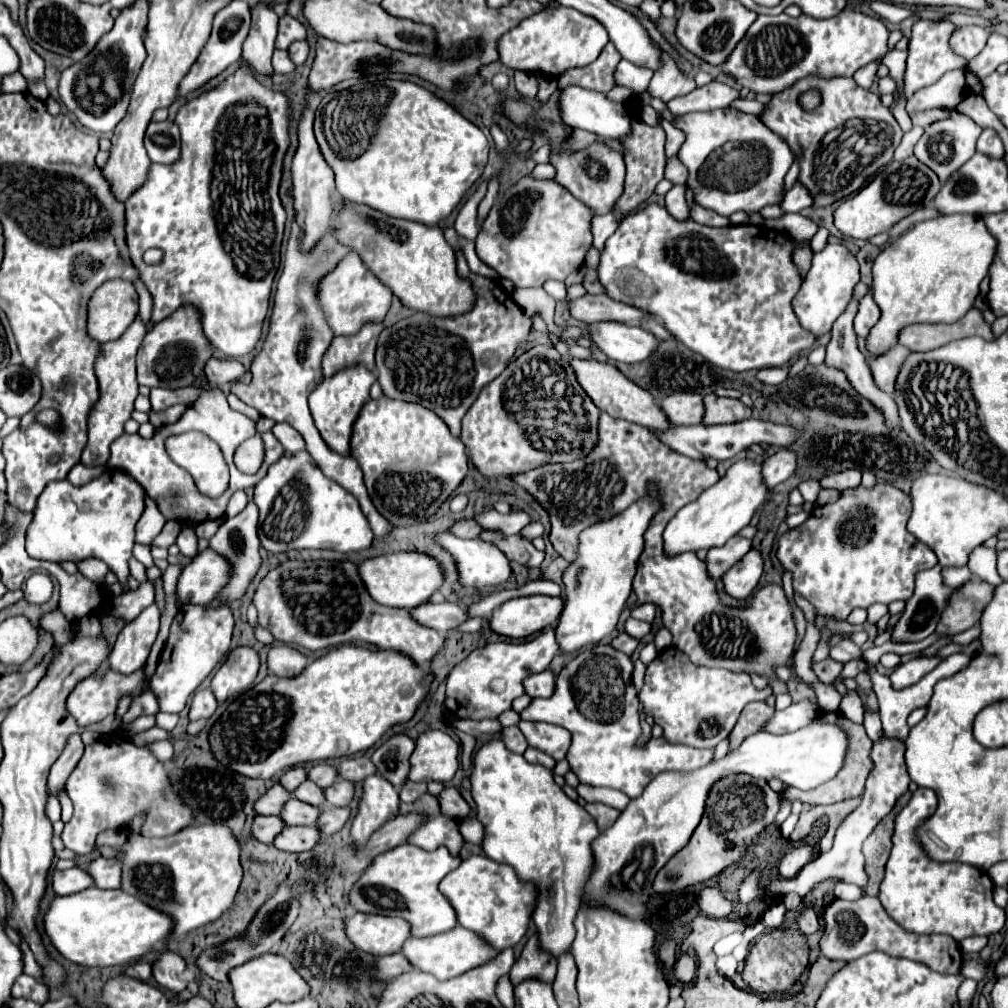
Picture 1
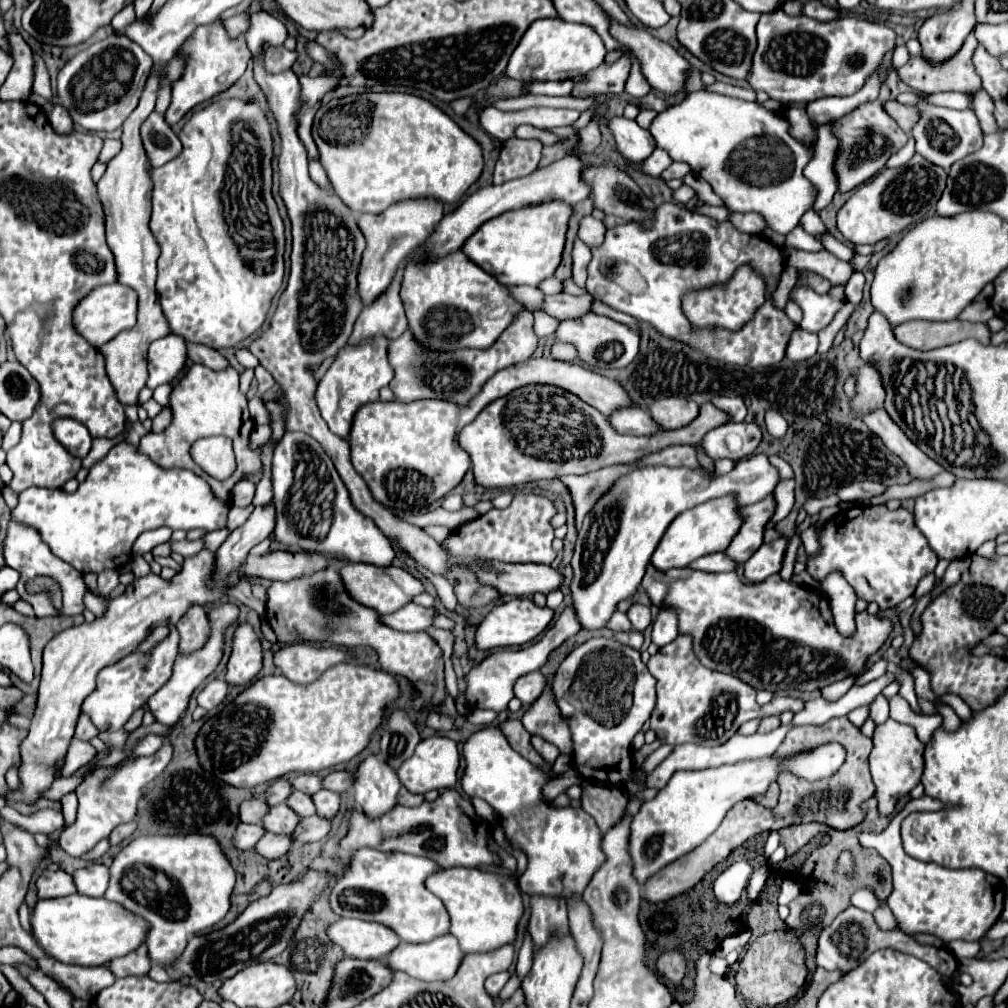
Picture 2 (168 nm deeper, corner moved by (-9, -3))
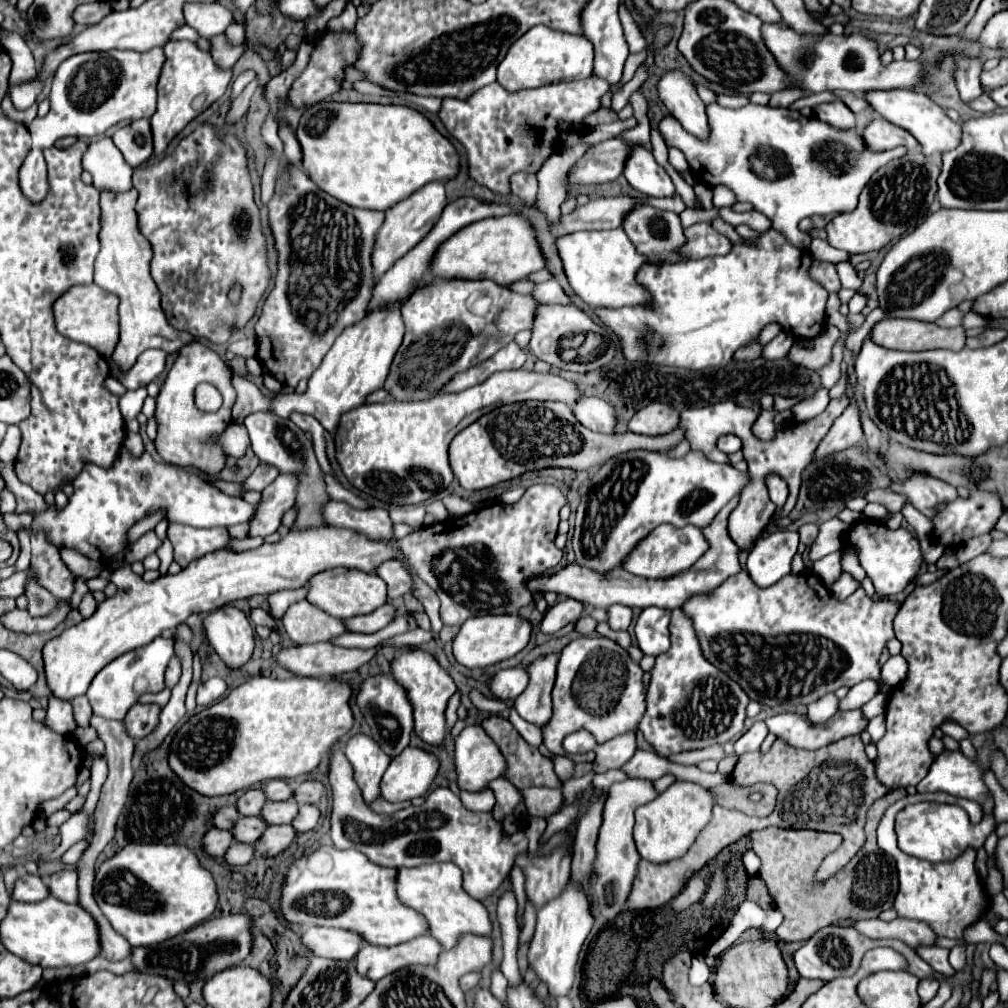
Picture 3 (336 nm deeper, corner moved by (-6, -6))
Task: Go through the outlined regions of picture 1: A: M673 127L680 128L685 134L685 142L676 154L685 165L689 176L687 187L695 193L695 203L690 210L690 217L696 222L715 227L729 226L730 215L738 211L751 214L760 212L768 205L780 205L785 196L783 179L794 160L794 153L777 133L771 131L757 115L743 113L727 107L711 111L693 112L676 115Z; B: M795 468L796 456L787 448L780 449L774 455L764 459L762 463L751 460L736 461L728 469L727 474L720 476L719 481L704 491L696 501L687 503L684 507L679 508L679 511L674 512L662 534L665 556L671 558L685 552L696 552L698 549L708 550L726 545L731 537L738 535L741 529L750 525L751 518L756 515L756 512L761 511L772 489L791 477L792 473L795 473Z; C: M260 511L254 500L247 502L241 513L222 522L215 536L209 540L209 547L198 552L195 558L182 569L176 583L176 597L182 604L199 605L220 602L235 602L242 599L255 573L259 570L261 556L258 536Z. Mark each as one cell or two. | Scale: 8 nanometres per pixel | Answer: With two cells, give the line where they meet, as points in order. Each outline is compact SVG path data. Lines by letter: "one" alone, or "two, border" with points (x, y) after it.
A: two, border (695, 202), (711, 210), (727, 217)
B: two, border (760, 463), (762, 483), (769, 492)
C: two, border (209, 547), (219, 552), (233, 566), (230, 580), (217, 594), (216, 600)

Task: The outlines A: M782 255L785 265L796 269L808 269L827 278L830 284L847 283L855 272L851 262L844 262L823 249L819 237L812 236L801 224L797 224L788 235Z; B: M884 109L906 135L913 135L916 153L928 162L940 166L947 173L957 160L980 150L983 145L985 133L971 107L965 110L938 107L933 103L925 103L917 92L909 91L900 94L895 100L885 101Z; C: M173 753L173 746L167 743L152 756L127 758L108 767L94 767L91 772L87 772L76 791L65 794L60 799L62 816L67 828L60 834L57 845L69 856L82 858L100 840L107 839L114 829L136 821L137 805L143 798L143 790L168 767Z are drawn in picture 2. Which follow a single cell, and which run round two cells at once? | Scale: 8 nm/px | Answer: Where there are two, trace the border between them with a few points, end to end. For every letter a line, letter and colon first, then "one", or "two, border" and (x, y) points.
A: two, border (785, 246), (805, 251), (823, 249)
B: two, border (896, 101), (913, 105), (919, 111), (919, 118), (912, 125), (911, 134)
C: two, border (75, 791), (77, 798), (76, 816), (75, 820), (67, 828)

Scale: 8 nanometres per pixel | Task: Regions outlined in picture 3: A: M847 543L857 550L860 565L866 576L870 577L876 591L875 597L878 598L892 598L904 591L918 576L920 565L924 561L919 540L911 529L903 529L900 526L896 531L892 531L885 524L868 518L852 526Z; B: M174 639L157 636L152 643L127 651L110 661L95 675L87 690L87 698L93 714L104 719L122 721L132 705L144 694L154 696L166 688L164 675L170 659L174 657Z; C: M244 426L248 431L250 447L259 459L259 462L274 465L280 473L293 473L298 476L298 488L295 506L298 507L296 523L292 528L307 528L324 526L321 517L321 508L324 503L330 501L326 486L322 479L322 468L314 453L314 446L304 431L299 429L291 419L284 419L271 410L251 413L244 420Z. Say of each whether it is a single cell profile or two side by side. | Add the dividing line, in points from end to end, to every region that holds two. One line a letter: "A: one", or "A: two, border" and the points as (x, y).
A: one
B: one
C: one

